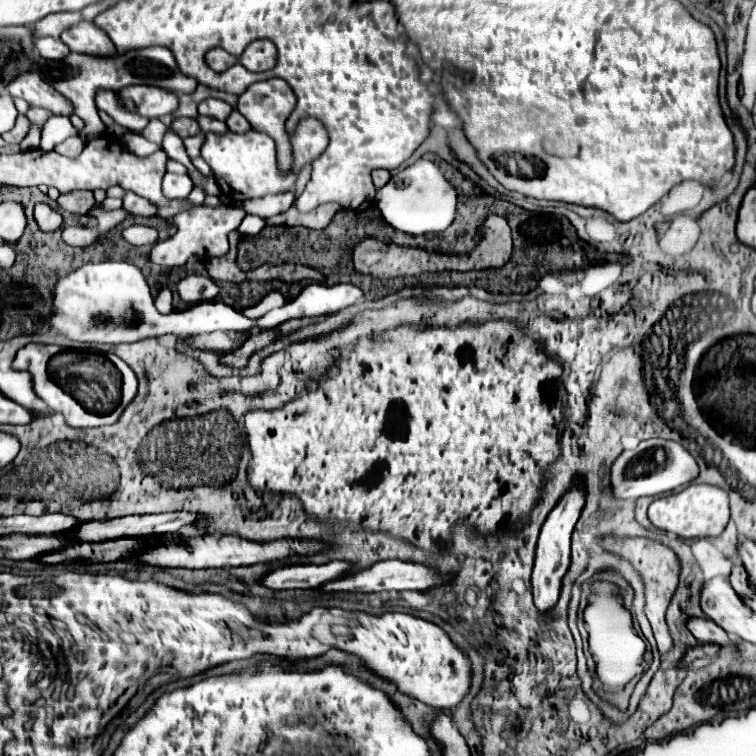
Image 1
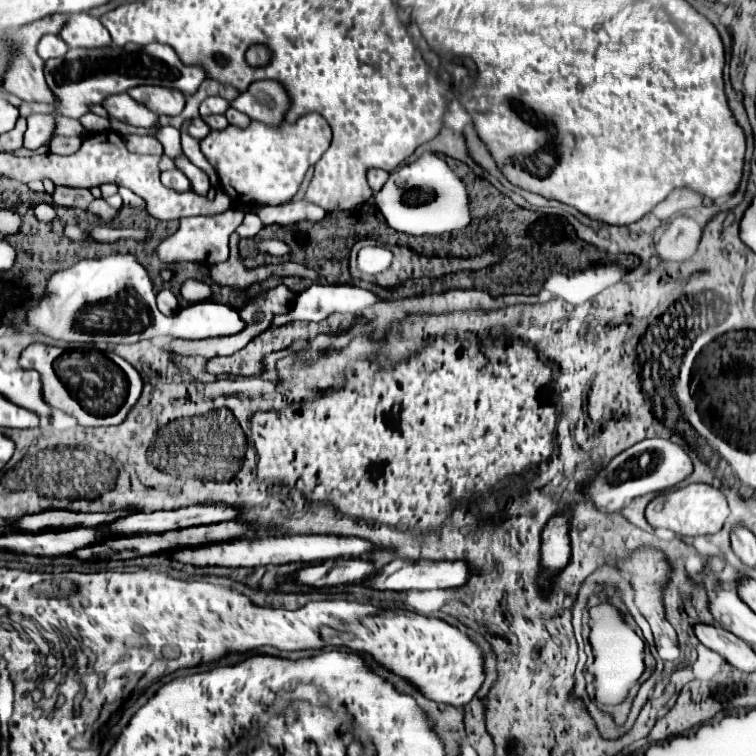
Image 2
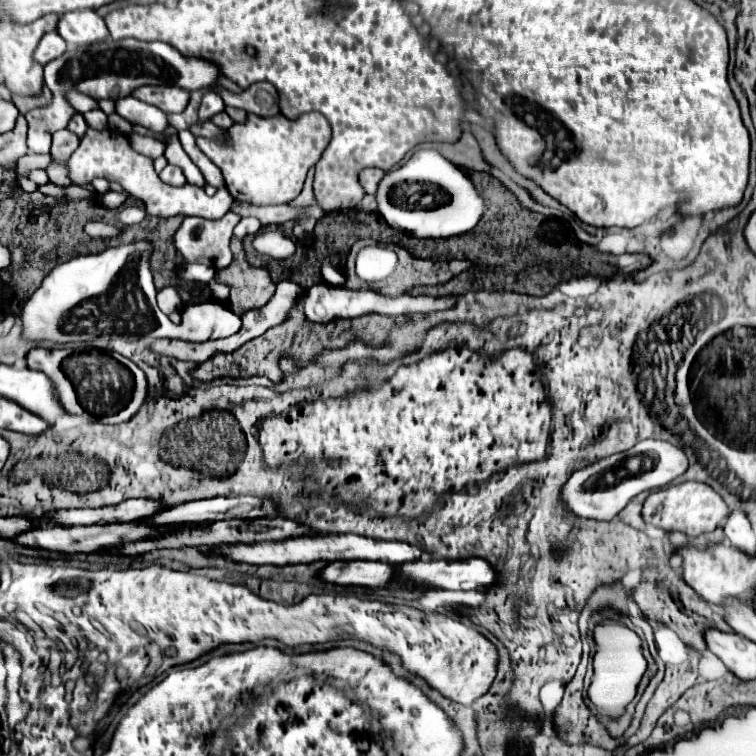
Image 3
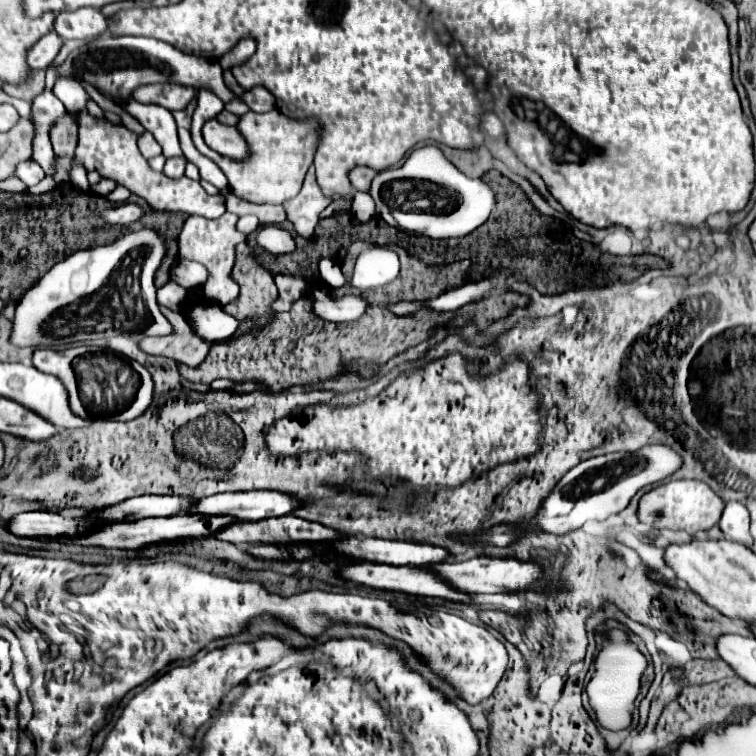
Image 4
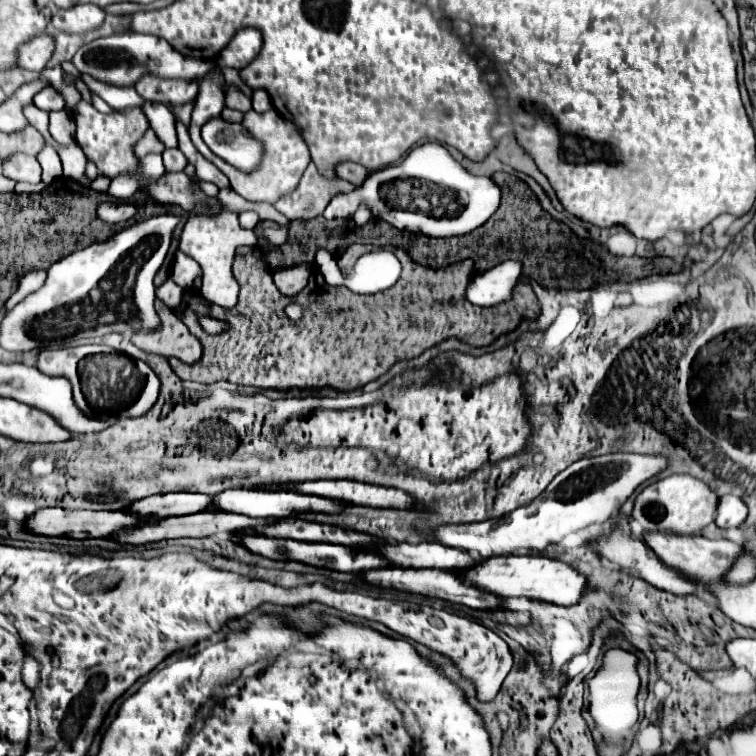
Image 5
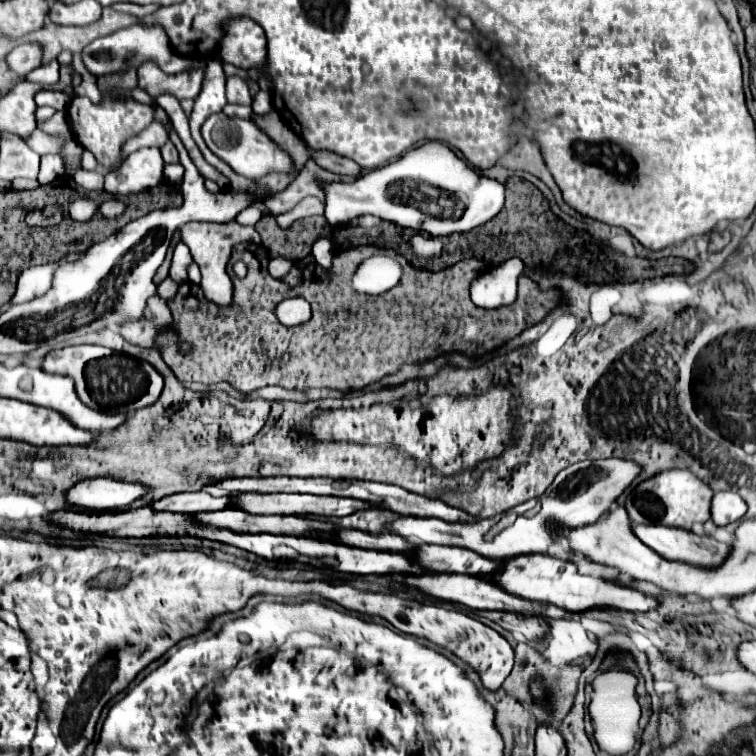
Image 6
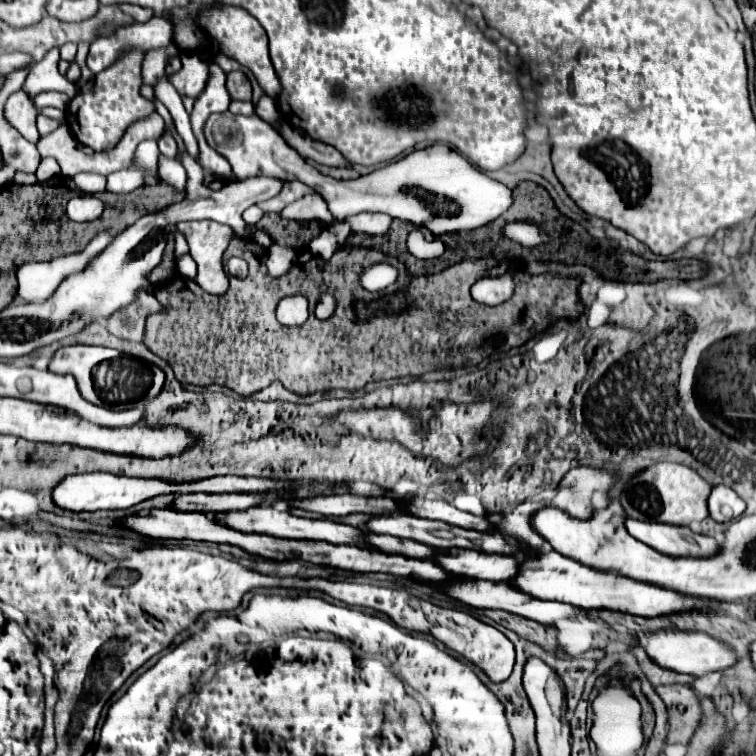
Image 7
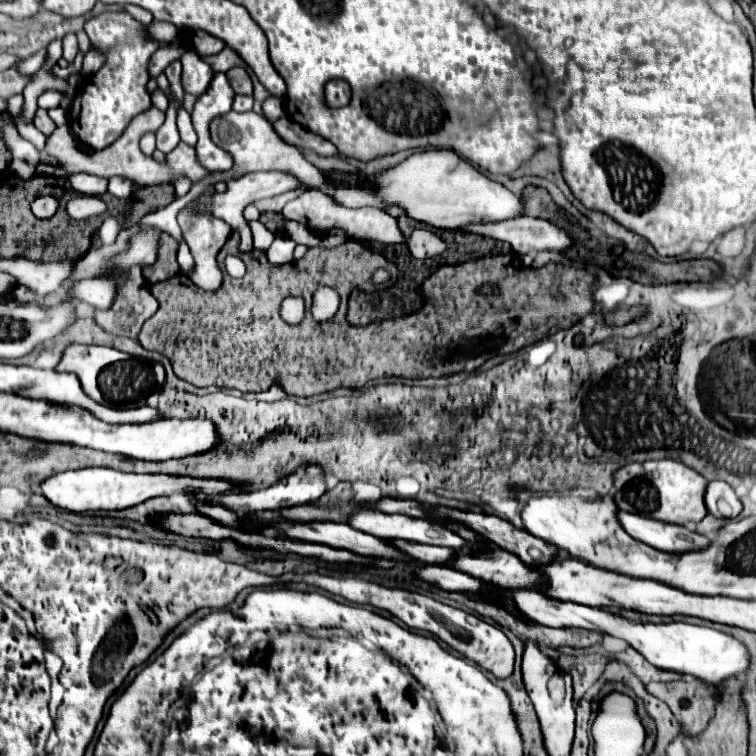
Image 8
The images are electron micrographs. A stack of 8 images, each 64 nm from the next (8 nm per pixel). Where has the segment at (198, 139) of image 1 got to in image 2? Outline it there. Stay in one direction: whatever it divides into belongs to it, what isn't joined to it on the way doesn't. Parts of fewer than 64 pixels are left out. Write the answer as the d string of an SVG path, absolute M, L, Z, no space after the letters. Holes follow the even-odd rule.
M182 134L182 150L184 150L186 158L188 158L192 164L196 164L200 170L204 170L204 172L208 174L210 182L216 186L216 184L218 184L218 182L216 182L216 172L212 170L212 166L208 166L208 160L206 160L204 154L200 152L200 140L196 140L196 138L188 136L188 134Z

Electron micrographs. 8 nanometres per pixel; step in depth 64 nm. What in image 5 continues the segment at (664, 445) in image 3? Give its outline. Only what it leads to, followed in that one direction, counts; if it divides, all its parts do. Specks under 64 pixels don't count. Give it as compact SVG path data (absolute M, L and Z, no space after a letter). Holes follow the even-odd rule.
M614 452L594 458L582 458L560 472L550 486L528 506L522 508L522 518L500 518L476 524L442 526L434 530L440 544L458 550L476 550L482 558L508 556L528 550L544 550L548 544L560 542L566 534L586 528L592 522L606 522L634 490L646 480L668 468L668 458L662 454L628 454Z

